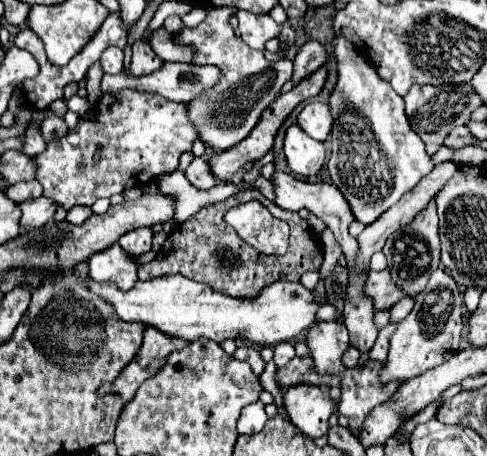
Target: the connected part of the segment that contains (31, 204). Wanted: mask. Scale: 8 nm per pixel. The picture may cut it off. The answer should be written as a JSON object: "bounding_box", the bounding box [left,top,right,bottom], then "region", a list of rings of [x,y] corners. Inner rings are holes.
{"bounding_box":[19,197,57,231],"region":[[[39,197],[39,199],[33,199],[33,201],[25,201],[19,207],[23,211],[21,227],[25,231],[41,229],[47,221],[53,219],[53,215],[57,211],[57,203],[53,199],[49,199],[49,197]]]}

